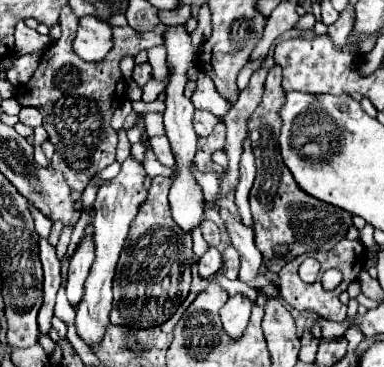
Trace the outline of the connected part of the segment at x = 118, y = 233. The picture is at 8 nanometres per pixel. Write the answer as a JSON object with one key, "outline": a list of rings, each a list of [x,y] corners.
{"outline":[[[127,157],[121,163],[121,173],[107,181],[107,185],[101,185],[97,191],[97,199],[95,199],[95,263],[93,269],[89,273],[89,281],[85,283],[85,297],[81,301],[81,305],[77,307],[77,319],[75,319],[75,331],[77,335],[89,345],[95,347],[103,341],[105,329],[109,327],[109,313],[113,307],[113,293],[111,293],[111,281],[115,275],[115,265],[119,261],[119,253],[123,251],[125,245],[125,237],[129,233],[129,225],[135,219],[139,207],[145,203],[147,199],[147,189],[143,187],[147,173],[143,169],[143,165],[133,159]]]}

